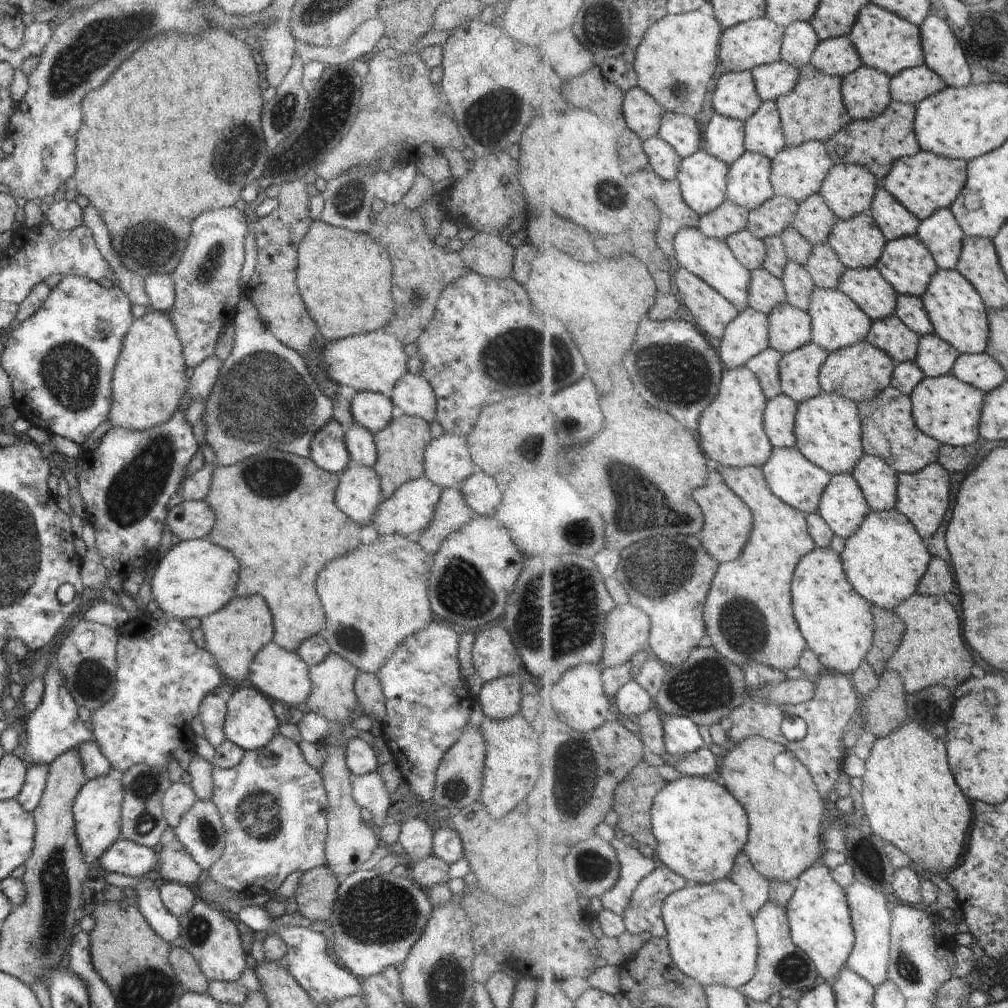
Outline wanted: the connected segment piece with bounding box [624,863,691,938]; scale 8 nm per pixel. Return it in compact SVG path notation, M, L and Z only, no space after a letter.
M659 863L656 872L647 876L634 893L625 912L627 930L634 934L650 932L654 937L669 935L663 908L670 895L682 891L691 882L668 865Z

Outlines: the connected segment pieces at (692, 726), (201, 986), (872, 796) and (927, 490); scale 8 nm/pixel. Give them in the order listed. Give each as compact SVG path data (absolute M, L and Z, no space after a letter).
M664 715L667 752L684 756L696 752L706 745L700 728L692 718L678 715Z
M171 945L169 961L178 982L186 991L208 992L208 980L194 957L182 946Z
M908 721L904 727L899 728L899 730L894 732L894 734L888 735L884 738L879 738L876 741L870 760L867 760L866 762L866 772L864 778L856 778L856 780L854 780L854 778L849 778L849 781L853 789L858 789L862 792L862 794L864 794L863 801L867 812L867 818L870 816L868 820L871 822L874 832L876 832L878 836L882 836L884 840L894 842L898 848L904 848L904 850L906 850L906 854L908 854L911 859L914 858L912 861L917 863L917 865L922 869L926 869L930 873L943 876L944 874L950 872L950 870L952 870L956 865L960 864L960 860L968 848L966 840L970 840L968 830L970 830L970 826L973 826L972 818L974 818L974 810L972 810L970 800L964 796L962 788L958 786L956 776L954 776L954 772L952 772L952 768L950 768L950 758L948 758L948 748L946 748L946 742L944 742L944 740L940 740L940 738L936 738L936 734L934 734L931 730L924 728L924 726L920 726L920 724L916 721Z
M940 462L928 465L919 473L899 473L899 500L897 508L919 528L920 534L929 541L939 532L952 504L951 472Z

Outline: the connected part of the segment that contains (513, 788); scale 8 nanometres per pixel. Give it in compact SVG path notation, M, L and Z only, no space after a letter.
M520 713L502 720L482 716L479 731L485 742L482 802L492 818L502 818L528 796L538 774L539 733Z

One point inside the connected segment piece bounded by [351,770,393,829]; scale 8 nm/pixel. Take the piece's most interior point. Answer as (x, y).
(368, 790)

